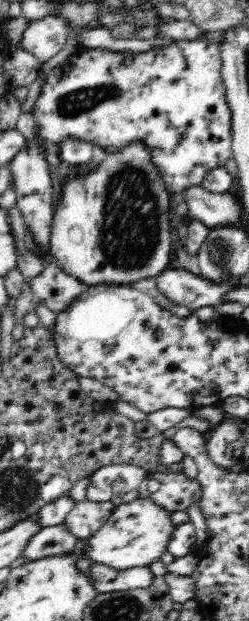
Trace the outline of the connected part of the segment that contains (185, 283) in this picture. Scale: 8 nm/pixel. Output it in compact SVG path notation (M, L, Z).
M183 267L161 271L161 274L153 276L153 285L173 304L186 306L191 311L203 306L215 307L229 290L233 290L225 283L211 283L203 277L195 276Z

